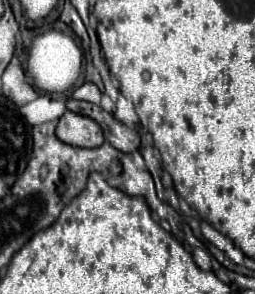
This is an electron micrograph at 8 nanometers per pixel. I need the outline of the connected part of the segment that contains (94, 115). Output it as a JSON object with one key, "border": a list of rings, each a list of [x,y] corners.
{"border":[[[68,99],[66,107],[78,115],[86,115],[90,119],[94,119],[102,131],[108,143],[112,143],[118,151],[122,153],[136,153],[140,151],[140,135],[136,129],[126,127],[124,123],[120,123],[118,119],[114,119],[110,113],[106,113],[100,105],[88,103],[88,101],[76,101],[76,99]]]}

